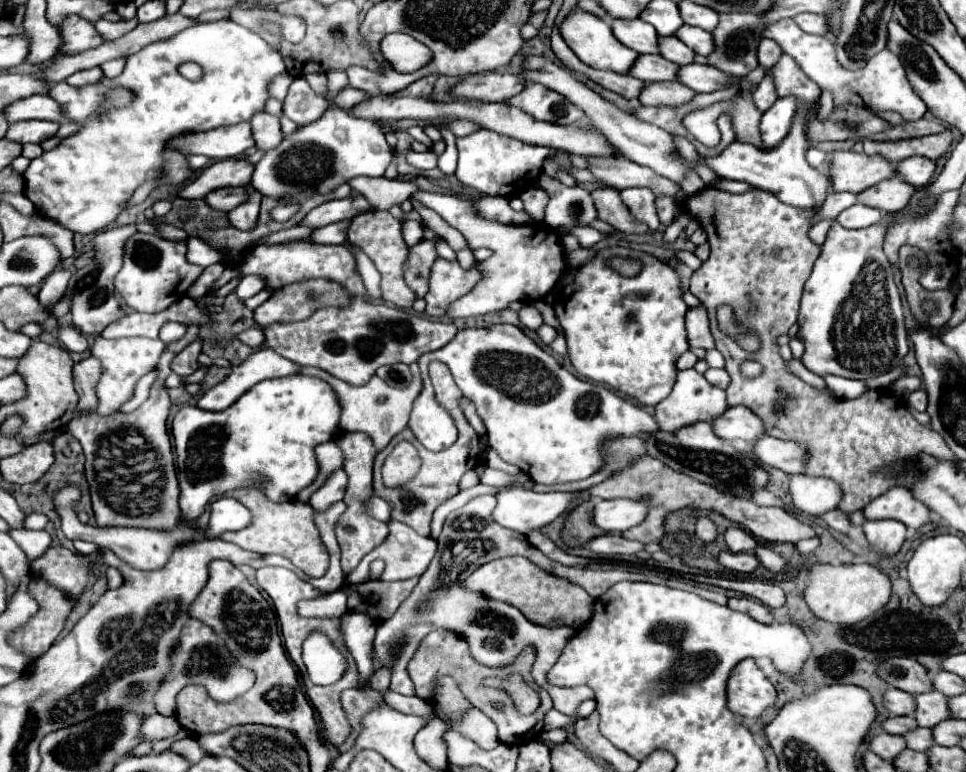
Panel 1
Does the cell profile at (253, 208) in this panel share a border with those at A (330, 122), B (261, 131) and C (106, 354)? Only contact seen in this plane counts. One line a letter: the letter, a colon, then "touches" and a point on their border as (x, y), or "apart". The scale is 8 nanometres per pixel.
A: touches (255, 189)
B: apart
C: apart

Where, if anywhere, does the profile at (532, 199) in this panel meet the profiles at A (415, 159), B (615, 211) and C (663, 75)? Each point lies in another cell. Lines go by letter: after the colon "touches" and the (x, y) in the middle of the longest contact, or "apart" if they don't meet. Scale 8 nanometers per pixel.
A: apart
B: apart
C: apart

